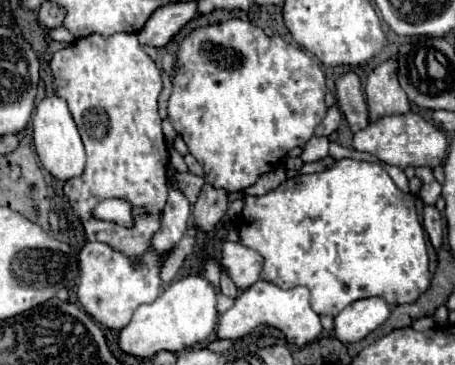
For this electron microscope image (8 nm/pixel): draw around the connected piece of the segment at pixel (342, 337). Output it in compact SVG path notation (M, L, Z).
M365 297L347 305L335 317L335 337L343 343L355 343L375 331L391 313L383 297Z

